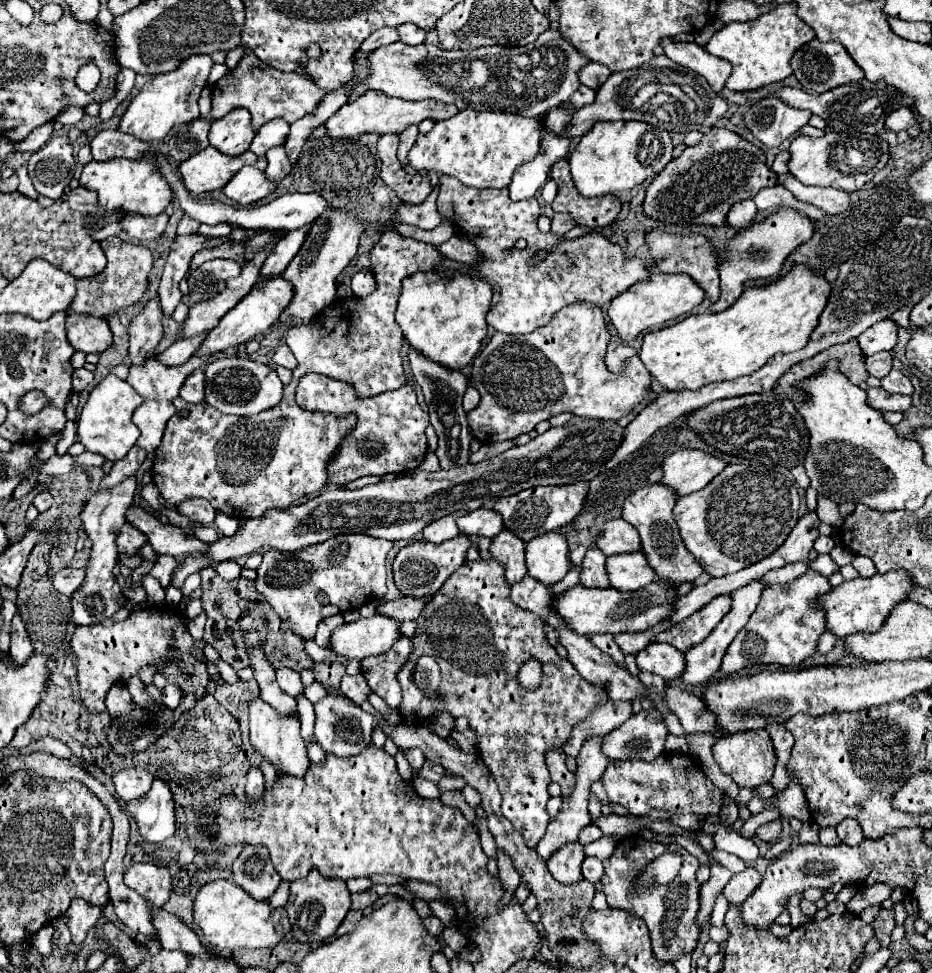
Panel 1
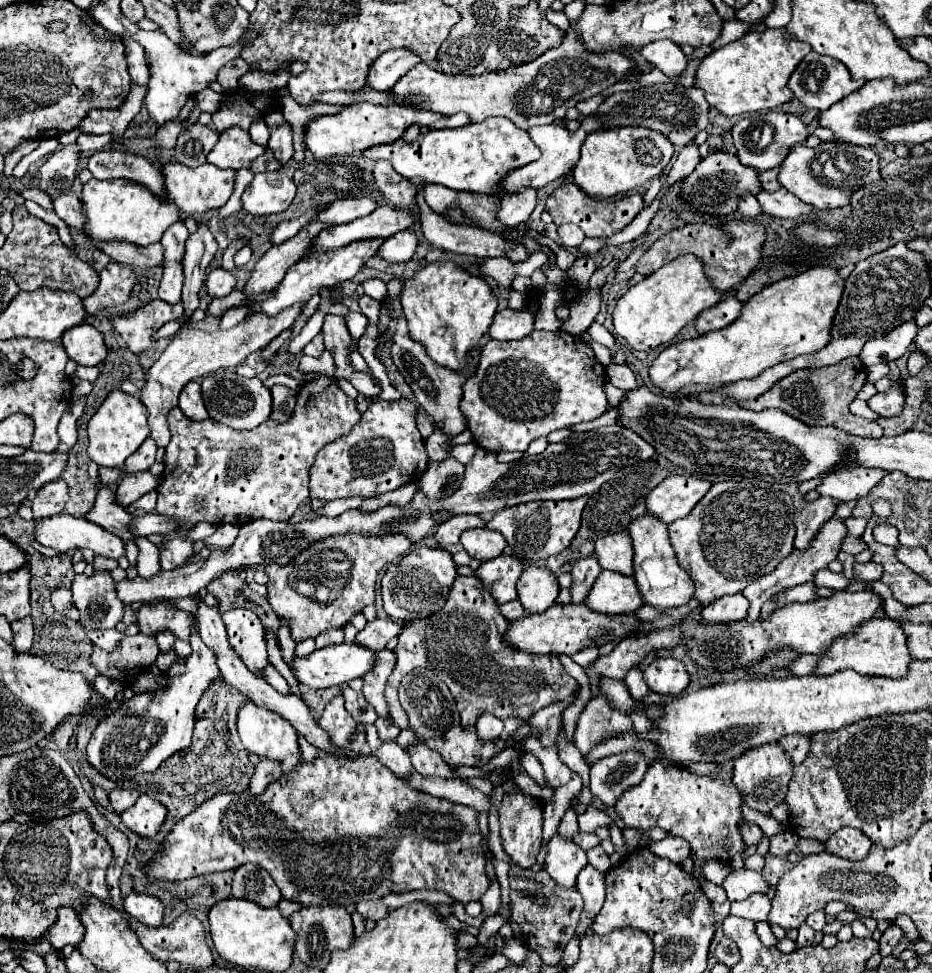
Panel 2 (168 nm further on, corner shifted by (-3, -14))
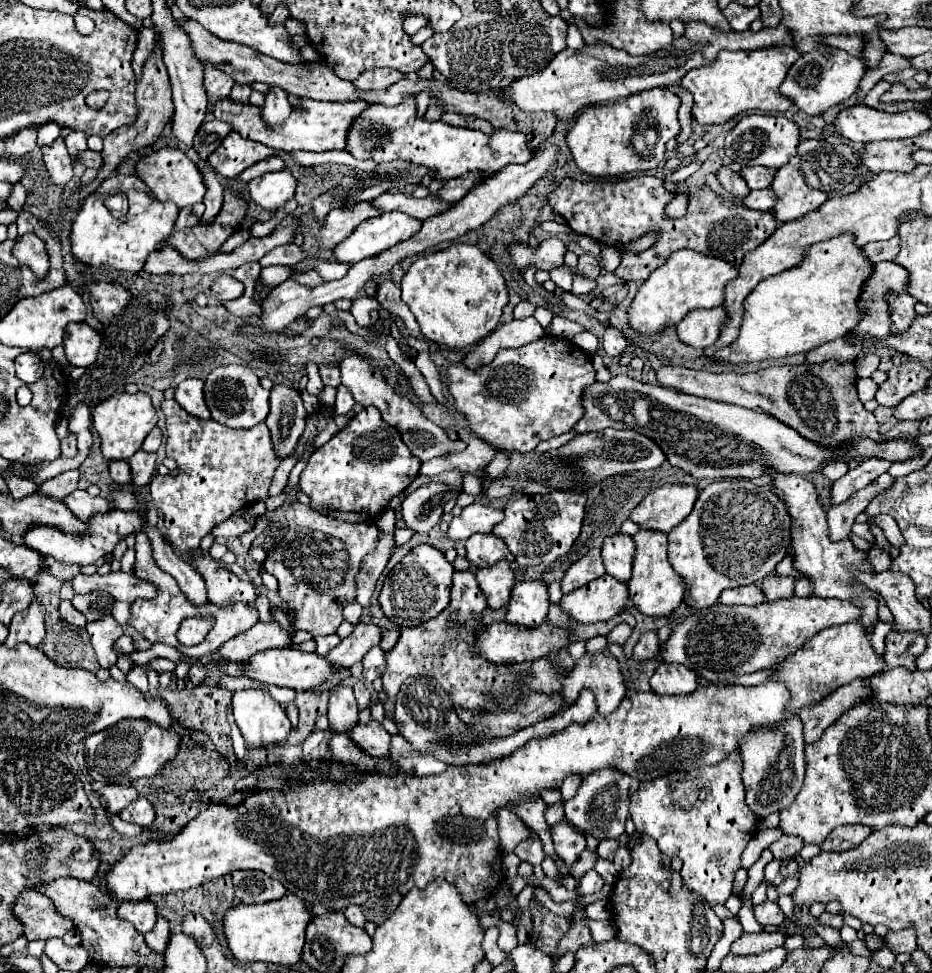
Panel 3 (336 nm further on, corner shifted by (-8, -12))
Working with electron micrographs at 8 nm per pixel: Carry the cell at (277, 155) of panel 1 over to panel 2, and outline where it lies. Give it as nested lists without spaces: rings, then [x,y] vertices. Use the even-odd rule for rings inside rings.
[[[289,124],[283,126],[273,126],[271,128],[271,138],[269,138],[269,148],[273,150],[275,158],[287,166],[293,156],[293,144],[291,144],[291,128]]]

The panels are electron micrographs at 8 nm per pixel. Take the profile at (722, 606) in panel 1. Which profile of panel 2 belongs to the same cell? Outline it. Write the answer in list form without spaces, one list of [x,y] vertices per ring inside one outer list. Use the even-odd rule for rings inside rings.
[[[743,594],[723,596],[723,598],[719,598],[719,600],[715,600],[715,602],[711,602],[709,606],[703,608],[699,622],[703,622],[703,624],[723,624],[723,622],[743,620],[747,616],[747,608],[749,608],[749,602]]]

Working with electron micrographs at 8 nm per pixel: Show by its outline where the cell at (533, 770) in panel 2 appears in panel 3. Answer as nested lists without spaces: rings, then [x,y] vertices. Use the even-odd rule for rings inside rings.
[[[526,800],[526,802],[518,802],[512,806],[512,812],[516,812],[524,822],[526,826],[530,826],[542,840],[542,846],[544,846],[544,852],[548,858],[554,860],[558,872],[562,876],[568,876],[570,870],[566,868],[566,864],[560,864],[560,860],[556,860],[556,852],[554,852],[554,846],[552,846],[552,838],[550,838],[550,830],[548,830],[548,824],[544,820],[544,810],[546,810],[546,804],[544,800]]]

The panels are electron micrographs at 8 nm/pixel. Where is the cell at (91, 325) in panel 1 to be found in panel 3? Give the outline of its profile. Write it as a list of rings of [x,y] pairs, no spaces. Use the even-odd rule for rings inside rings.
[[[84,322],[68,324],[64,334],[64,352],[72,366],[90,366],[98,356],[98,348],[100,336],[94,328],[90,328]]]

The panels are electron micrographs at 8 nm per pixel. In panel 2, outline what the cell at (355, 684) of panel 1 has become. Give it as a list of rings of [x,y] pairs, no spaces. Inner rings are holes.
[[[349,686],[343,688],[343,696],[345,696],[345,708],[349,710],[349,714],[361,722],[361,724],[375,724],[377,714],[373,710],[373,706],[363,698],[361,692],[351,690]]]

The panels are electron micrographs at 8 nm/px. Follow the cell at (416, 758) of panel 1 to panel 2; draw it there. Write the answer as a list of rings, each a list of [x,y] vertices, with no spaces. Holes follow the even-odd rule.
[[[385,742],[375,752],[375,758],[379,758],[399,778],[407,778],[407,774],[415,772],[415,768],[411,764],[411,756],[407,754],[407,750],[403,750],[401,746],[397,746],[397,742]]]

